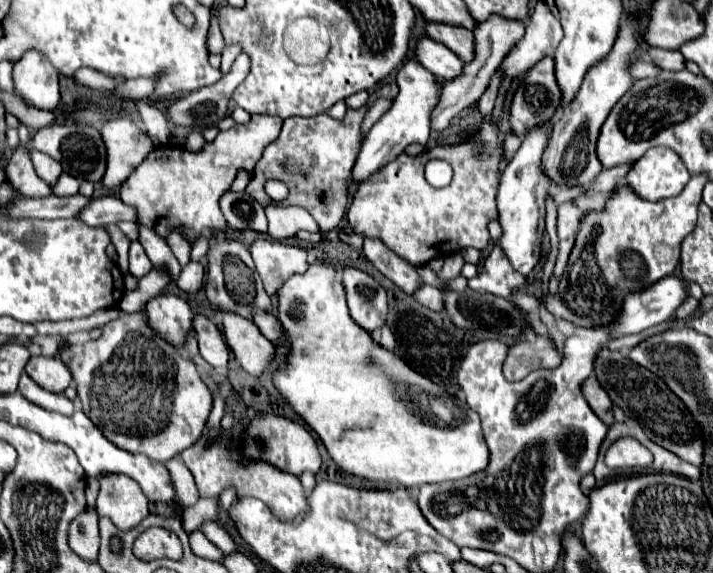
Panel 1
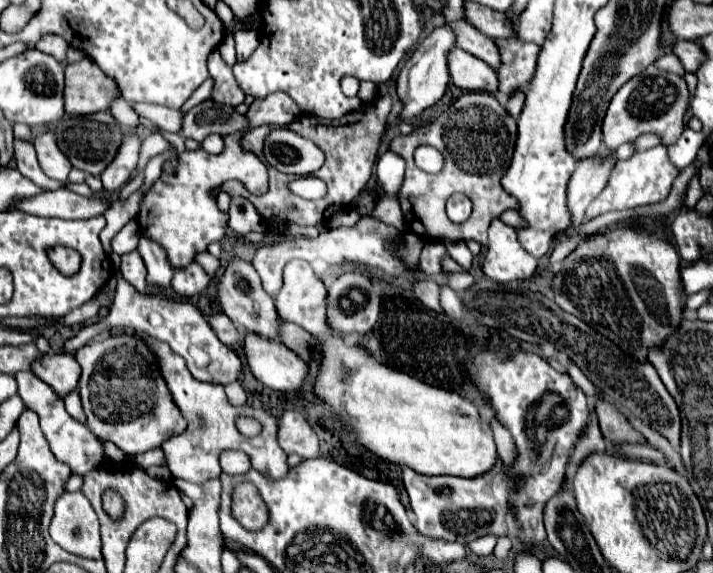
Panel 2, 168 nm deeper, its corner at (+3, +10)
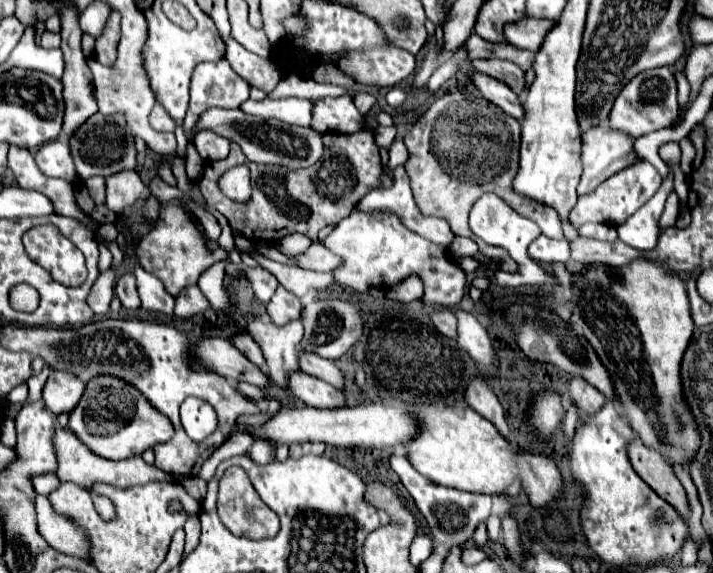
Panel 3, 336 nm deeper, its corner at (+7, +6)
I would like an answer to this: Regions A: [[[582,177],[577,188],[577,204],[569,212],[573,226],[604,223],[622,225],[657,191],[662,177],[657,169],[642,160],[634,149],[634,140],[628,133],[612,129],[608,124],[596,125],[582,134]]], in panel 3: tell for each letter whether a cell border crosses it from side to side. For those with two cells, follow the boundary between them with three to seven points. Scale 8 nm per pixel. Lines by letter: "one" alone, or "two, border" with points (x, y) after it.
A: two, border (641, 160), (619, 170), (603, 180), (594, 189), (578, 196)

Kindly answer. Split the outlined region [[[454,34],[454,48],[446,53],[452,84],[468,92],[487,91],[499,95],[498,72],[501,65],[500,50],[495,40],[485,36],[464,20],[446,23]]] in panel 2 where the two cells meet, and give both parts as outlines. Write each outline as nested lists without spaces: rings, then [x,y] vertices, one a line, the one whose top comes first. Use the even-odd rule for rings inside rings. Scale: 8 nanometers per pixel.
[[[464,20],[451,21],[446,25],[453,30],[455,46],[481,59],[489,67],[500,70],[501,56],[495,40],[485,36]]]
[[[454,46],[446,53],[452,84],[468,92],[487,91],[499,95],[498,70]]]

